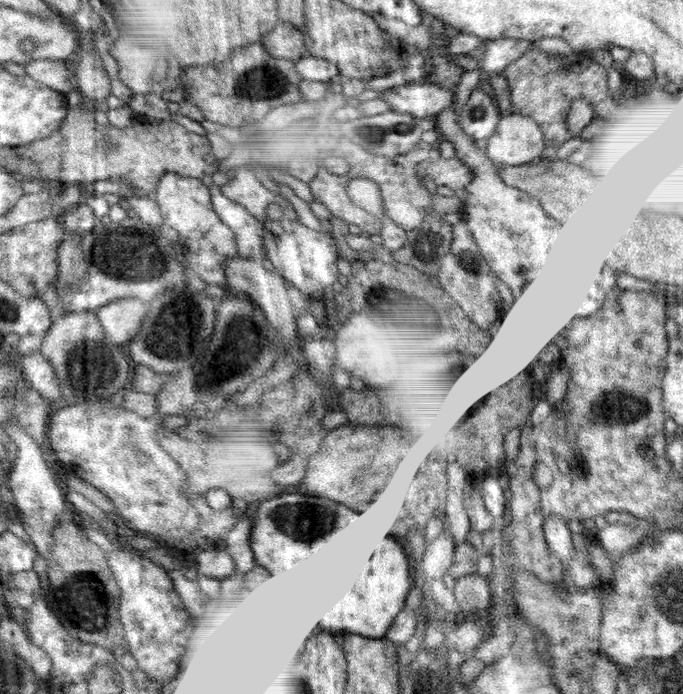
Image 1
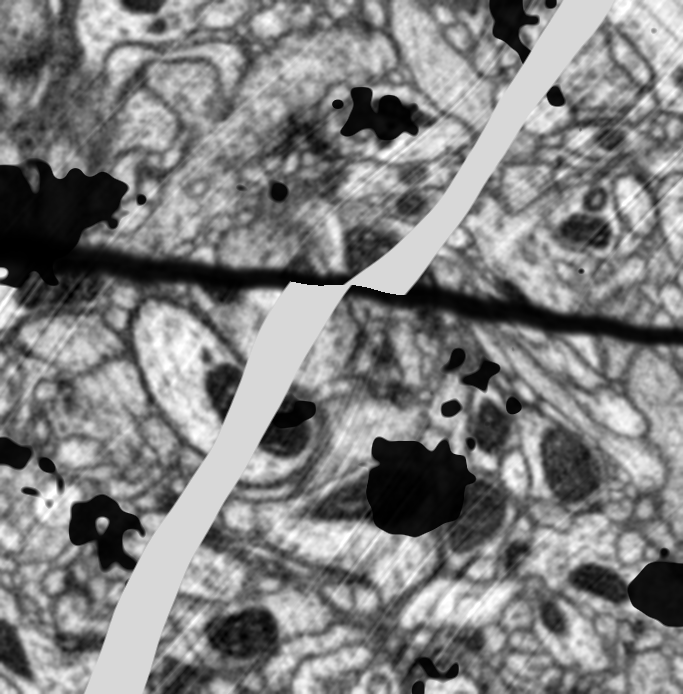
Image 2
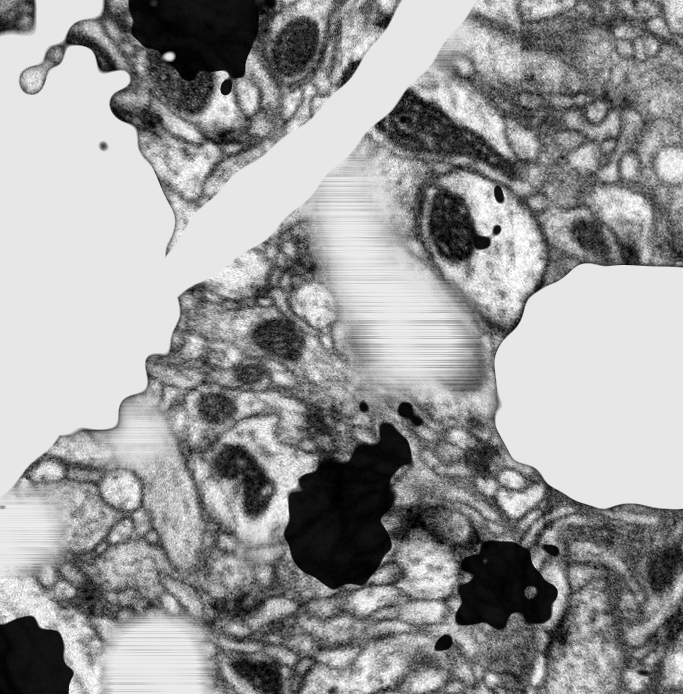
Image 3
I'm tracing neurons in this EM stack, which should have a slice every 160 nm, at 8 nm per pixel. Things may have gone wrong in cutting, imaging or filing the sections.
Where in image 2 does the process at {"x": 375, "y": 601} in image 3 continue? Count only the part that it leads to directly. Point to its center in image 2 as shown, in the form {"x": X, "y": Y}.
{"x": 268, "y": 24}

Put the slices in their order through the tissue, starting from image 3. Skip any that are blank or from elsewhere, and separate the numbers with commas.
3, 2, 1

